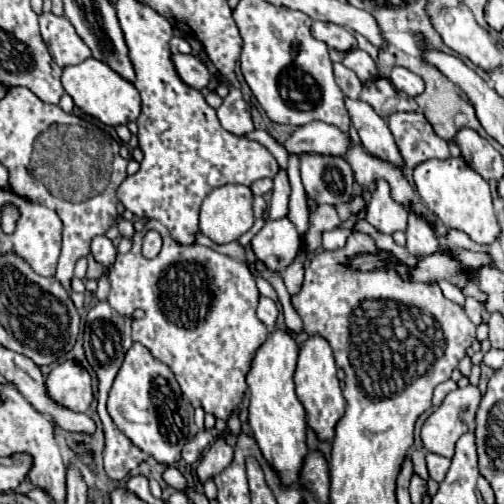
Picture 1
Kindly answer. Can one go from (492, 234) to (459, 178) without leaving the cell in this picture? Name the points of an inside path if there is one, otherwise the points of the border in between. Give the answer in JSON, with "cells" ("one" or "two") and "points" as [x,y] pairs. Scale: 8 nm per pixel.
{"cells":"one","points":[[470,206]]}

